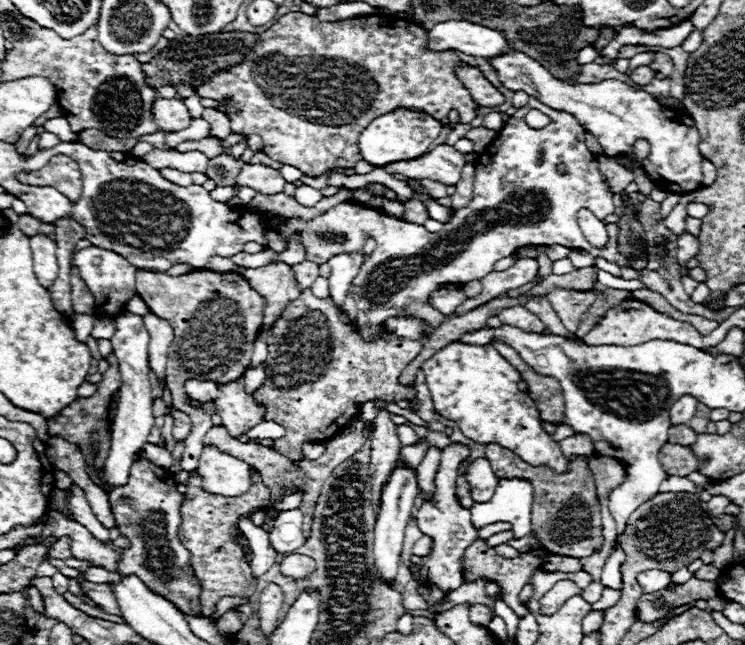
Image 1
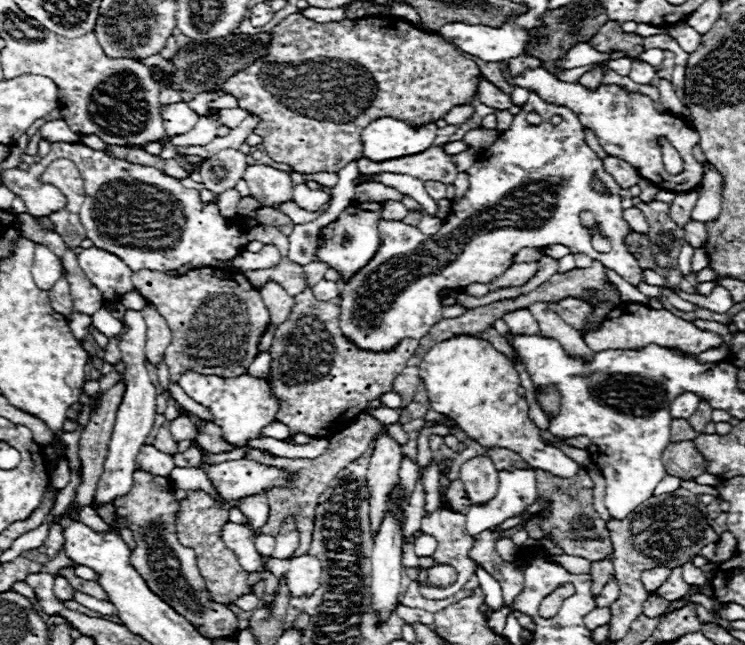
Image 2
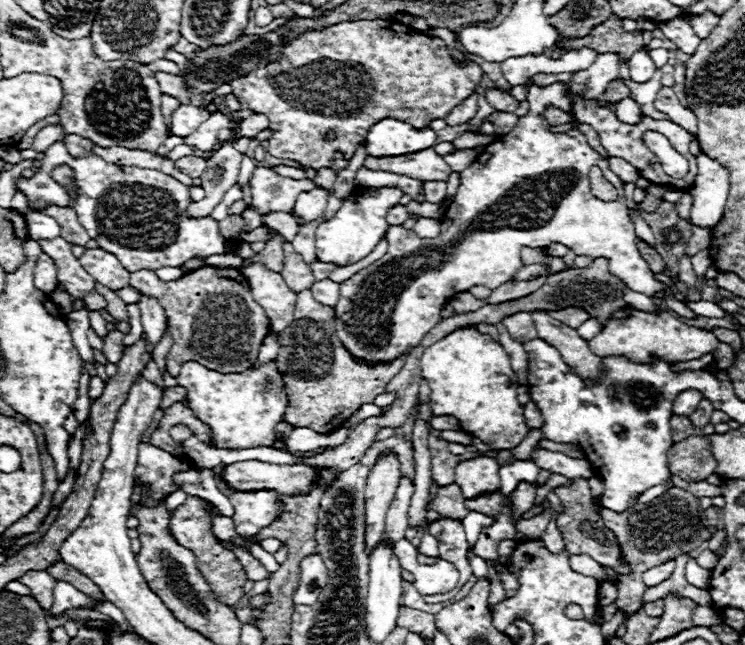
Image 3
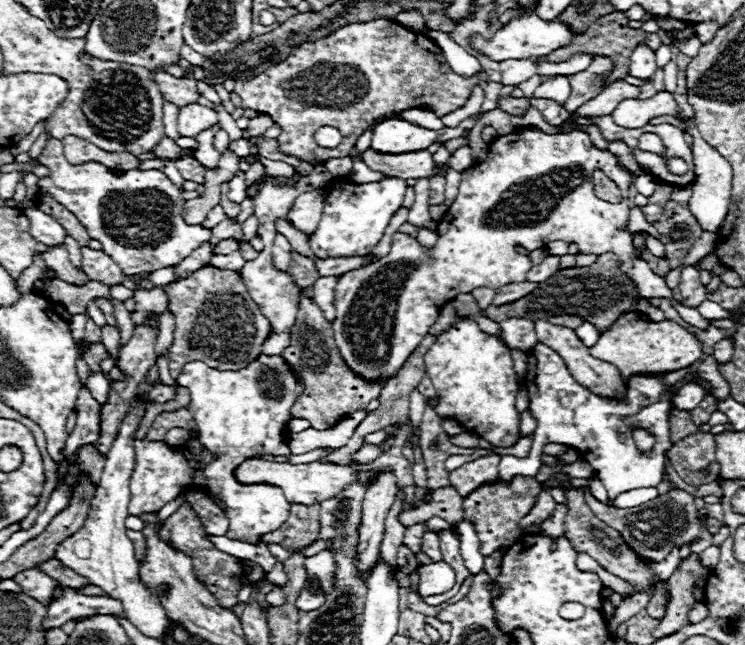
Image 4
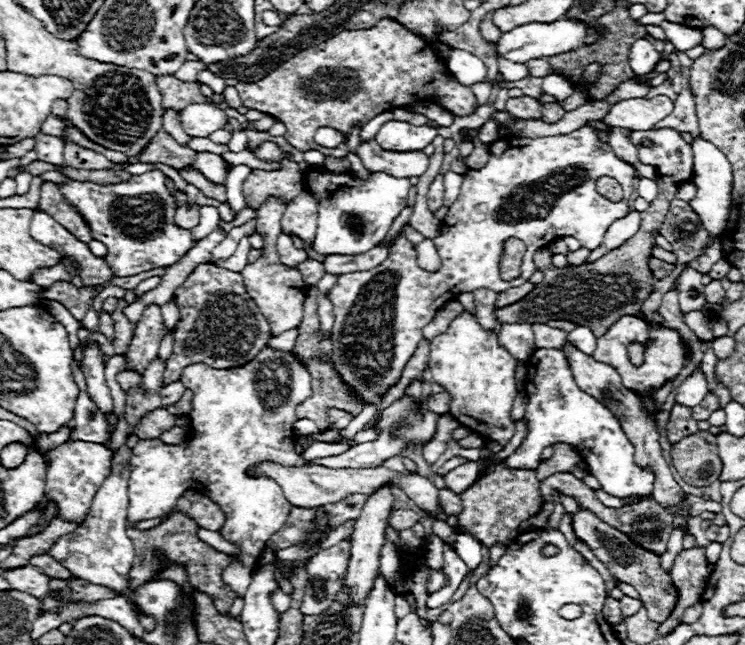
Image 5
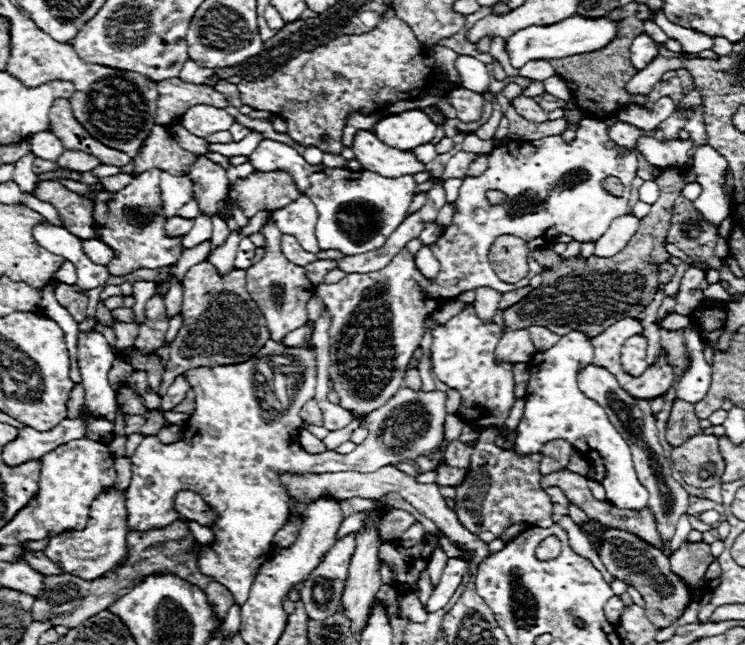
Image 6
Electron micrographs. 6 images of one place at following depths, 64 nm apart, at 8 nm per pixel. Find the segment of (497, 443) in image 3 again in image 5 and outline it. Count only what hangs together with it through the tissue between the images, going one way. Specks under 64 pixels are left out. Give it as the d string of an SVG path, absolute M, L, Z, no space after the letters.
M468 312L460 314L456 320L452 320L450 328L444 334L432 340L428 370L432 372L432 380L440 384L446 392L450 392L450 410L448 410L450 416L454 416L462 426L484 434L488 440L494 440L500 446L506 446L510 442L510 438L514 436L514 428L516 428L514 420L510 418L512 402L518 394L516 374L514 374L516 360L504 350L504 346L500 346L496 332L482 330L482 326L476 322L476 316Z

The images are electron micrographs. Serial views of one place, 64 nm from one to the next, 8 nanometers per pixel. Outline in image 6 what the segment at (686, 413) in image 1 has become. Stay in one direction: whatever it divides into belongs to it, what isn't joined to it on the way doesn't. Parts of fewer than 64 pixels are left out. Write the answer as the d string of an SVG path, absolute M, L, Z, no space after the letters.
M692 328L686 330L686 346L692 352L692 362L690 362L688 372L676 384L676 398L684 400L684 402L696 404L710 390L712 370L710 370L710 366L704 360L702 340L700 340L700 336Z

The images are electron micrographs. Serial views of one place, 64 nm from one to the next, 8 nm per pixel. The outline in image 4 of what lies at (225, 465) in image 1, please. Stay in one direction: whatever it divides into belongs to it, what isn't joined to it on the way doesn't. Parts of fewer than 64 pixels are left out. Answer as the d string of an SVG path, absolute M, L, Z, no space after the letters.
M246 460L234 470L234 478L240 484L266 482L272 486L280 486L288 502L302 502L302 504L312 504L314 500L326 500L326 498L334 496L336 492L340 492L346 484L352 484L352 482L370 484L370 480L374 480L374 476L376 476L376 470L362 472L360 476L356 476L352 466L338 466L338 464L324 464L324 462L292 466L292 464L276 464L276 462L266 462L266 460Z

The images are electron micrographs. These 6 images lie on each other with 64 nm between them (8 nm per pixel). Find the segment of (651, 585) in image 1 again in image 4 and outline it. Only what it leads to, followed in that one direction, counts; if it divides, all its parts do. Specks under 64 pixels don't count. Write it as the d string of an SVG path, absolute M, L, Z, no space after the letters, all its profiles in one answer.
M674 548L662 562L658 562L658 564L654 564L654 582L658 582L658 580L668 580L674 572L676 572L676 568L678 568L678 562L680 562L680 558L678 558L678 548Z

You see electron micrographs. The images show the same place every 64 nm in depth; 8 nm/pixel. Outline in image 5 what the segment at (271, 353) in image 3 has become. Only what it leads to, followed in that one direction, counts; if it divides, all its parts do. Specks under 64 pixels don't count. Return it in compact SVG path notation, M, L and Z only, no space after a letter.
M288 330L288 332L280 334L280 336L272 336L272 338L268 340L268 344L266 344L266 346L268 346L268 348L272 348L272 350L288 352L288 350L292 350L294 342L296 342L296 330Z

